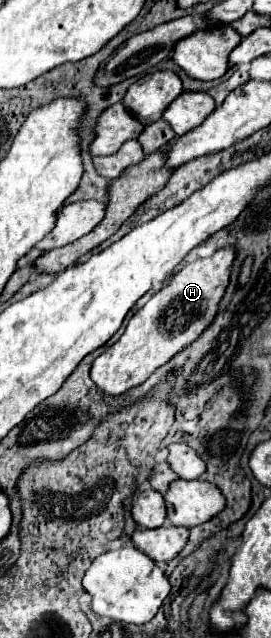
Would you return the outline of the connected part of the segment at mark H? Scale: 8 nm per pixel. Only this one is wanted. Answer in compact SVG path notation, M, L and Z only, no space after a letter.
M226 246L208 258L198 258L180 270L172 282L150 298L140 310L136 310L120 340L94 360L90 376L96 386L110 396L118 396L132 386L142 384L158 366L166 364L176 352L194 342L216 314L218 302L228 286L234 256L234 248Z

